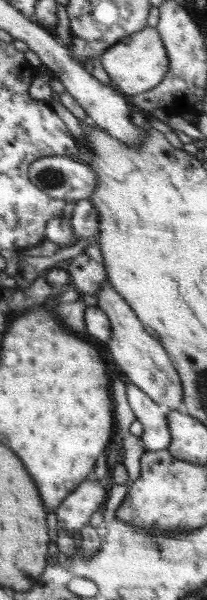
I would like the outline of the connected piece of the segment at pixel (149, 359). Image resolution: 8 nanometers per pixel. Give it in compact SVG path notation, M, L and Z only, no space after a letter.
M106 280L102 284L97 298L96 306L109 316L113 325L113 336L104 345L115 368L127 382L143 390L159 407L170 411L180 410L185 402L185 388L182 387L182 380L168 351L162 343L145 331L145 324L134 313L130 303L126 302L110 282Z

